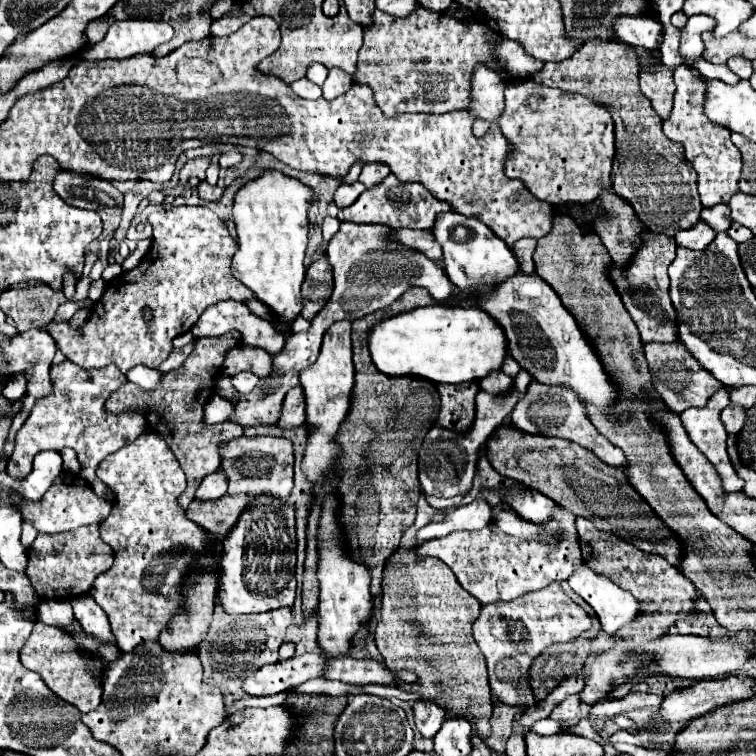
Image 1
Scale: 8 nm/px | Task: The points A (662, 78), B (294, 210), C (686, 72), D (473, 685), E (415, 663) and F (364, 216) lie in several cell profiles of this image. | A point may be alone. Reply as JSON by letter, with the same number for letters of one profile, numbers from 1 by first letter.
{"A":1,"B":2,"C":3,"D":4,"E":4,"F":5}

